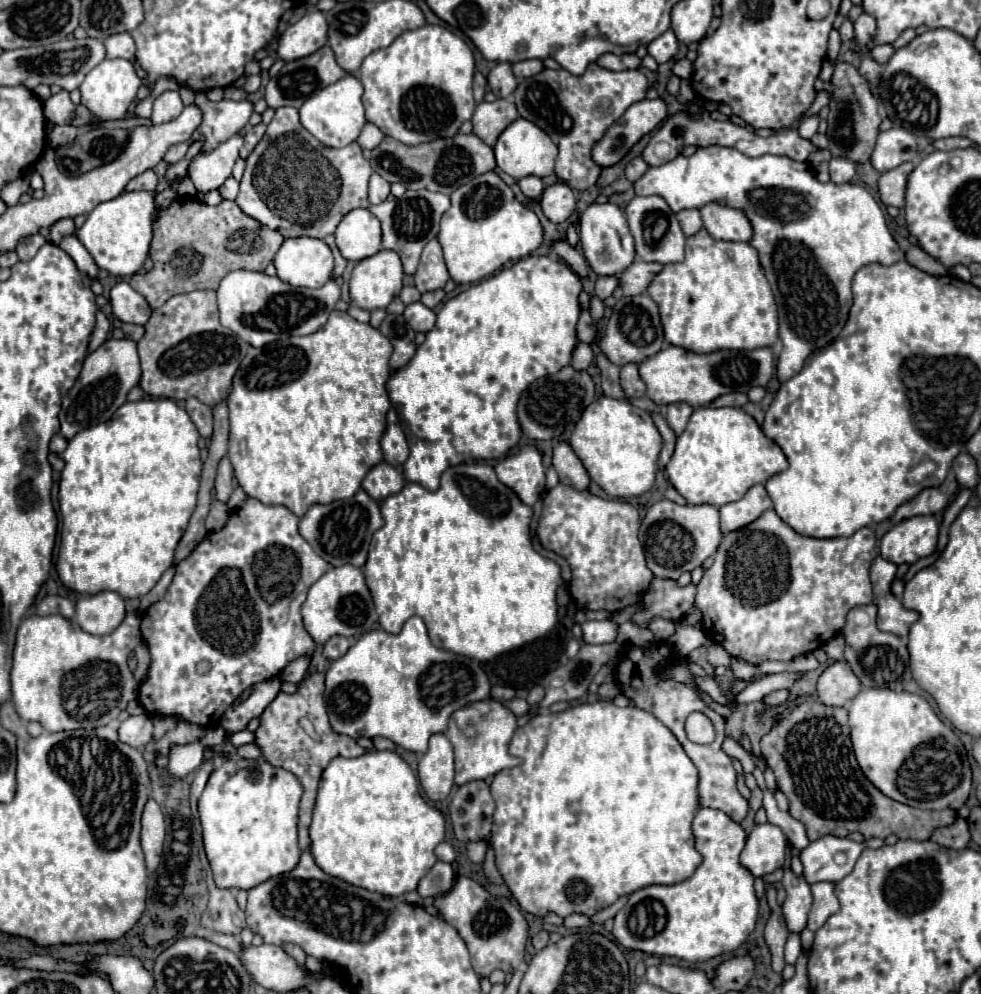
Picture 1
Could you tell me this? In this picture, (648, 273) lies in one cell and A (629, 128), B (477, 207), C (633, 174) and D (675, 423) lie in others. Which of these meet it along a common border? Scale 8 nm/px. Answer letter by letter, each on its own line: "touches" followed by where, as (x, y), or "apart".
A: apart
B: apart
C: apart
D: apart

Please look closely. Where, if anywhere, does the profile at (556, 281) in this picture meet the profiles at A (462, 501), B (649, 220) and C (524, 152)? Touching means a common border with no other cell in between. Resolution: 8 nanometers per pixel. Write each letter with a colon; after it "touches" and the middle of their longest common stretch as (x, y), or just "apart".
A: touches (441, 474)
B: apart
C: apart

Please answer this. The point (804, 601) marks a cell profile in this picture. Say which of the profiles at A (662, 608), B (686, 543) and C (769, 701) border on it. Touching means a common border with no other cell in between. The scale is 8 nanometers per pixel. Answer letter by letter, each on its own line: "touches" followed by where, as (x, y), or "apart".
A: touches (695, 594)
B: touches (717, 546)
C: apart

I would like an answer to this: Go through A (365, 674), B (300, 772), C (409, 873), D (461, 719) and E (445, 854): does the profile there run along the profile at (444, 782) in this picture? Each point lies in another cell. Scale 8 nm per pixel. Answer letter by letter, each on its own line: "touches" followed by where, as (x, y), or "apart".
A: touches (429, 740)
B: apart
C: touches (420, 787)
D: touches (453, 758)
E: apart

